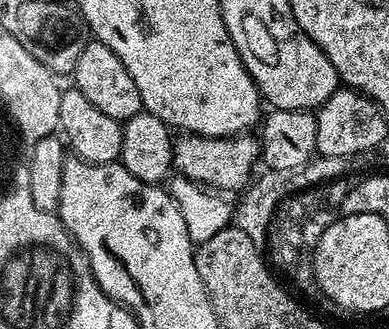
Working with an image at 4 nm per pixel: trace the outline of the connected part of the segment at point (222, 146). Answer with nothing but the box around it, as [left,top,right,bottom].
[171,132,260,192]

